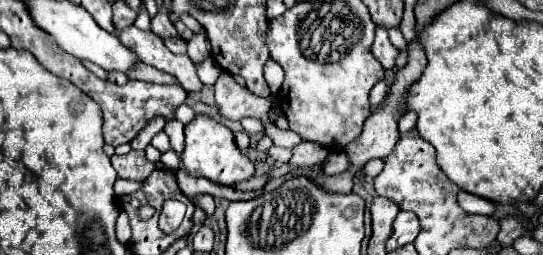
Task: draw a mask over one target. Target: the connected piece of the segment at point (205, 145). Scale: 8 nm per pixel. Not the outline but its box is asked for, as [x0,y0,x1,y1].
[181,113,253,185]

